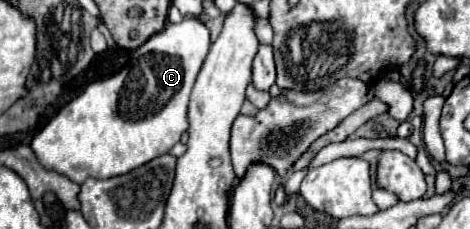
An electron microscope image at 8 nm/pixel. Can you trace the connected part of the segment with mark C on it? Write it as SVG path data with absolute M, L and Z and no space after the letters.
M185 17L177 25L167 25L161 33L149 37L139 49L135 49L135 67L127 67L117 75L91 83L79 97L67 103L31 141L31 149L39 163L47 169L55 169L83 183L87 177L109 179L115 175L125 175L135 167L153 161L169 153L169 149L187 131L187 103L193 83L201 71L201 65L209 53L211 35L203 21L197 17Z

